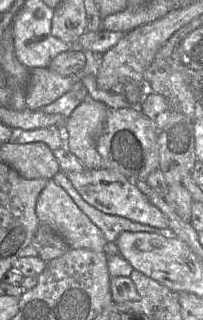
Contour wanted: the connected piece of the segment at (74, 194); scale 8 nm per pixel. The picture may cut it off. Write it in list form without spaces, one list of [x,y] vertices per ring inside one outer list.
[[[59,170],[52,178],[56,184],[61,186],[66,193],[71,197],[74,203],[79,209],[90,219],[90,221],[96,225],[107,242],[106,252],[108,254],[119,254],[117,246],[114,244],[116,238],[122,231],[130,232],[149,232],[158,233],[167,237],[174,237],[175,234],[167,227],[165,229],[159,229],[149,225],[140,224],[138,222],[131,221],[125,217],[106,214],[88,204],[78,191],[74,188],[71,181],[67,178],[66,173]]]

